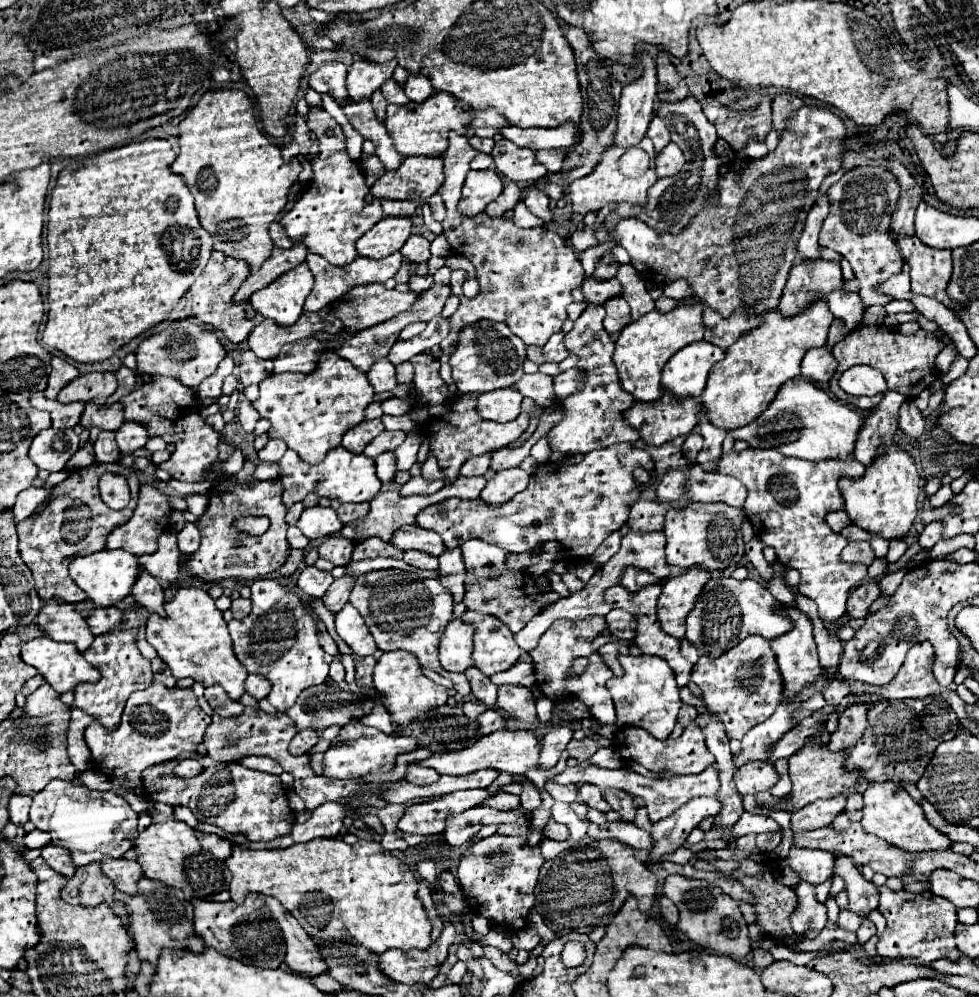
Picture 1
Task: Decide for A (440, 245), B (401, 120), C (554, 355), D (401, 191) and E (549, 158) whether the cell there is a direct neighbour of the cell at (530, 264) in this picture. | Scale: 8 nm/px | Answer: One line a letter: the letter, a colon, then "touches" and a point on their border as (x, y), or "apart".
A: touches (448, 242)
B: touches (448, 139)
C: touches (550, 337)
D: touches (443, 173)
E: apart

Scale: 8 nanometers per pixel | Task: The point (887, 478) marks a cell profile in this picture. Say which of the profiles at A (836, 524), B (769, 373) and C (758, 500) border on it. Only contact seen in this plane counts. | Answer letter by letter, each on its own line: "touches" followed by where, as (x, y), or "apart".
A: touches (847, 515)
B: apart
C: touches (848, 477)

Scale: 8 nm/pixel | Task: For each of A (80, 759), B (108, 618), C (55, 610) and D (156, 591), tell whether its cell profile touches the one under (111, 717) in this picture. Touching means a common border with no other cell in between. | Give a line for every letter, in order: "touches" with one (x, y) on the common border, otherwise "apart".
A: touches (83, 711)
B: touches (113, 628)
C: touches (90, 646)
D: touches (144, 608)

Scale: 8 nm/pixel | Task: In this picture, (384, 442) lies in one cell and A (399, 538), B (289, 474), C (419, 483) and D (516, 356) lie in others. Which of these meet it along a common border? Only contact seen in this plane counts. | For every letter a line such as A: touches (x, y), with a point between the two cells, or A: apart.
A: apart
B: touches (367, 456)
C: apart
D: apart

